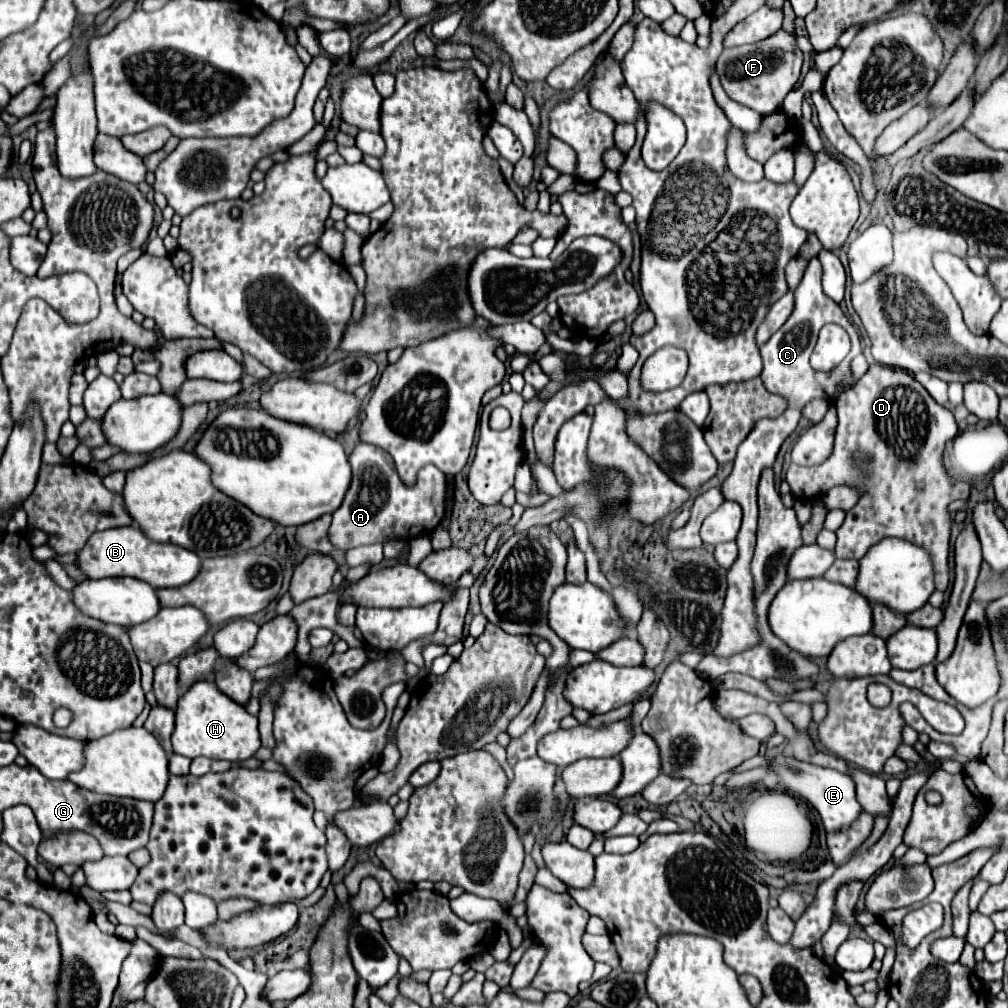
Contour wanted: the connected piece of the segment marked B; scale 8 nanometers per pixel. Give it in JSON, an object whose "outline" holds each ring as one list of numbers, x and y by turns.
{"outline":[[137,526,109,528,93,534,87,548,79,552,79,566,89,578,111,578,111,576,133,576,149,582,153,588,177,588,189,584,201,570,201,560,195,552,175,544,159,544,149,540]]}

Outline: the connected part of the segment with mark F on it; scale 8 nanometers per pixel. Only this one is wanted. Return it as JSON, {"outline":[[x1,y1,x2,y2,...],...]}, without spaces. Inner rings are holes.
{"outline":[[779,30,777,34,759,44,723,50,717,60,717,72,731,100,759,112,761,116,769,116,783,106,785,96,791,92,791,88,795,88,801,76,801,64,803,54,795,46,795,36,787,34,785,30]]}

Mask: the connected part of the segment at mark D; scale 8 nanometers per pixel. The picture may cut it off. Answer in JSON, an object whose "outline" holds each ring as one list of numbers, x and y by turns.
{"outline":[[871,364,869,370,865,372,859,382,847,390,845,394,839,396,841,400,837,402,837,418,839,426,835,432,835,448,833,454,827,458,827,462,813,466,813,468,801,468,801,466,789,466,785,480,791,486,791,494,795,498,809,498,811,494,825,494,831,486,839,486,839,482,859,482,859,466,855,462,855,454,865,454,865,462,869,464,869,470,873,476,869,476,875,486,871,486,871,494,863,494,859,498,859,504,855,504,847,516,845,522,837,530,837,546,835,554,839,558,855,558,861,560,871,546,881,542,887,536,899,536,905,538,926,550,931,550,933,562,935,562,935,586,937,590,947,590,949,586,949,538,951,538,951,526,953,518,948,511,949,502,953,500,967,500,971,492,971,484,967,482,957,482,947,476,943,468,943,450,947,440,957,436,957,422,953,414,939,406,929,392,905,370,899,368,889,368,889,366,879,366]]}

